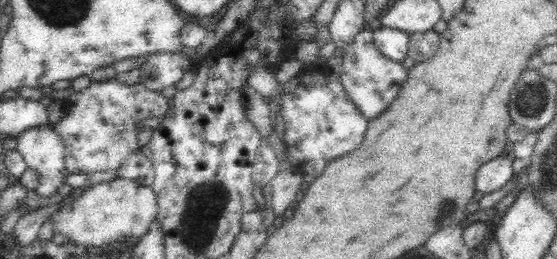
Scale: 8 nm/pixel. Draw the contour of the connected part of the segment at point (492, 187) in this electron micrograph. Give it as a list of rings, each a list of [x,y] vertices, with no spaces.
[[[503,154],[483,163],[474,174],[475,188],[484,195],[499,190],[513,174],[513,160]]]

